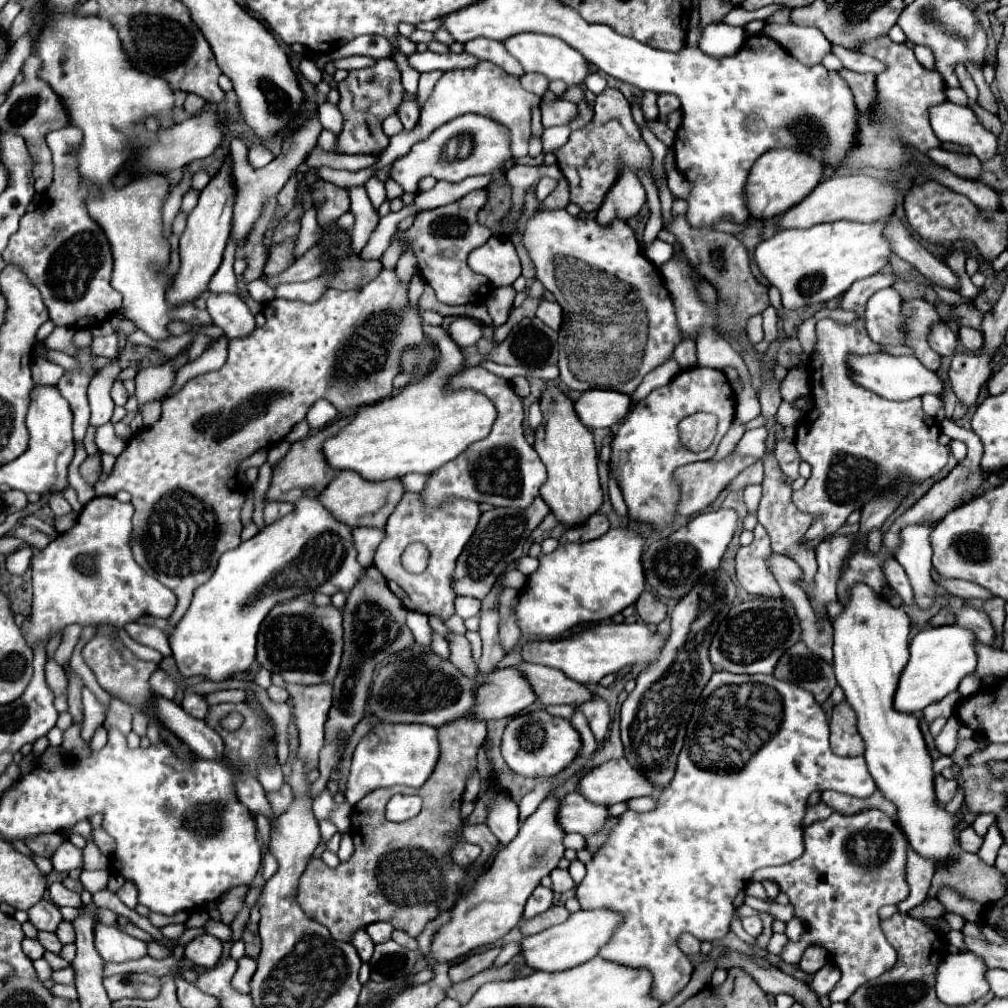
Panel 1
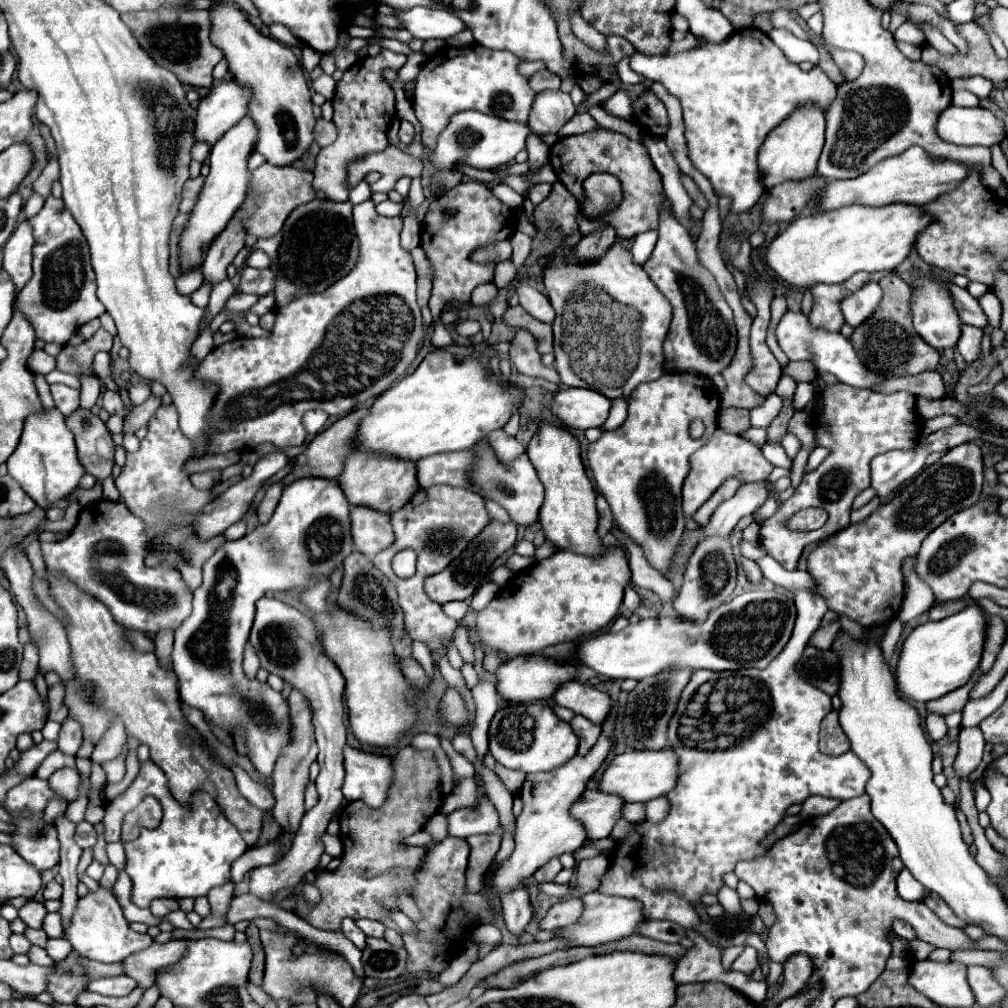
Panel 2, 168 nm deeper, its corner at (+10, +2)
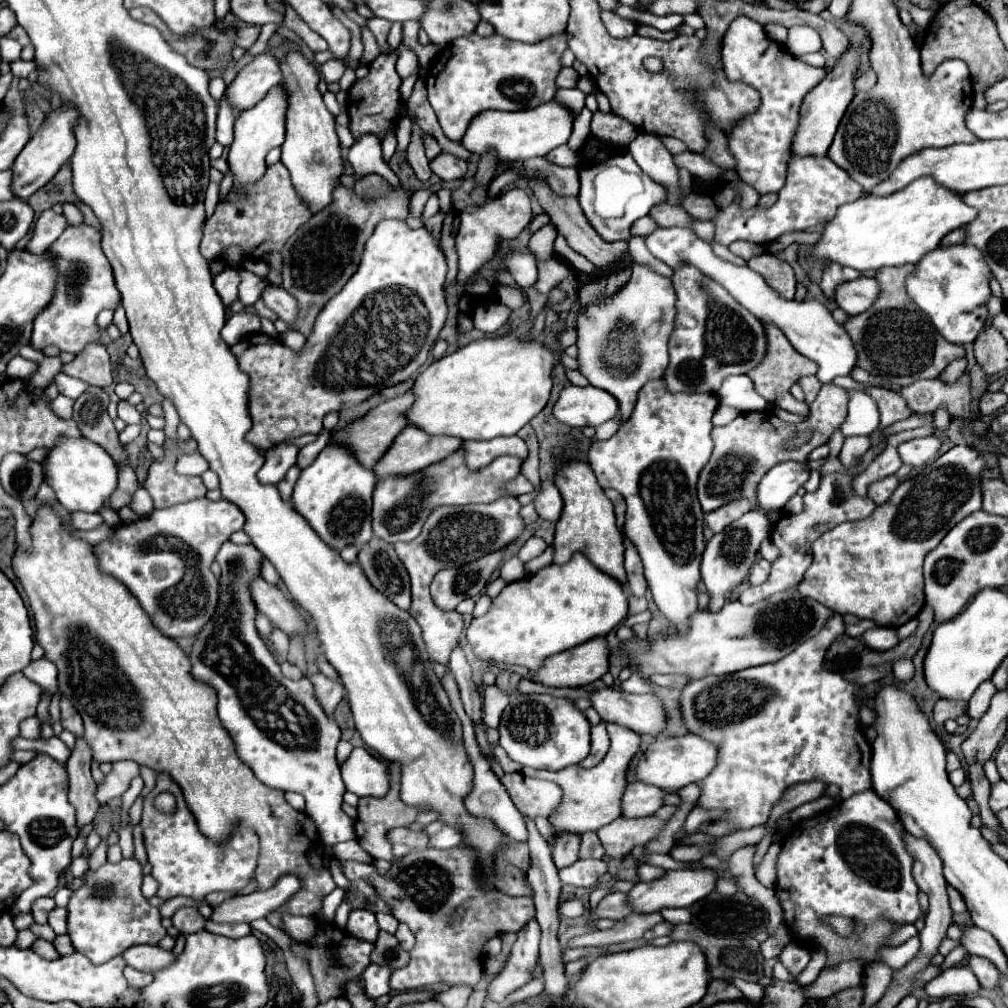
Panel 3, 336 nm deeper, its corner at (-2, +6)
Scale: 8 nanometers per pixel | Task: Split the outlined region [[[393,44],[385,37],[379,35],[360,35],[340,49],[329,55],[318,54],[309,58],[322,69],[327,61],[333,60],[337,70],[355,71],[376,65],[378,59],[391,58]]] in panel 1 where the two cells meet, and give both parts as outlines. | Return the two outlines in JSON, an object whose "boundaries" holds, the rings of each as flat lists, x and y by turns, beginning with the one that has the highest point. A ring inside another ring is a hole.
{"boundaries":[[[360,35,356,39,352,39,352,41,348,41,346,45,342,45,340,49,333,51,332,54,318,54,317,57,309,55,309,58,322,69,327,61,334,61,354,55,368,56,376,60,391,58,393,50,393,44,388,39,385,39,385,37,382,37,382,35]],[[354,55,334,60,333,63,335,64,335,68,337,68,337,70,346,70,350,72,352,70,355,71,374,66,376,65,375,63,377,63,377,60,368,56]]]}

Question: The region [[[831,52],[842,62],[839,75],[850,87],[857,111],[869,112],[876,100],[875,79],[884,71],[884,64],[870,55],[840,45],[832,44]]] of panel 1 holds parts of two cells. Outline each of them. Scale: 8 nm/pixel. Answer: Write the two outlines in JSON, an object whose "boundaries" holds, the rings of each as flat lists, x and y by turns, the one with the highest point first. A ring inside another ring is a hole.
{"boundaries":[[[832,44,831,52,842,62,843,68,856,73,872,73,874,76,877,76,885,68,882,61,857,50,852,51,846,49,846,47]],[[846,68,840,69,839,75,842,77,842,80,846,81,848,87,850,87,857,111,862,113,869,112,872,104,874,104,874,100,876,100,876,76,872,73,856,73]]]}

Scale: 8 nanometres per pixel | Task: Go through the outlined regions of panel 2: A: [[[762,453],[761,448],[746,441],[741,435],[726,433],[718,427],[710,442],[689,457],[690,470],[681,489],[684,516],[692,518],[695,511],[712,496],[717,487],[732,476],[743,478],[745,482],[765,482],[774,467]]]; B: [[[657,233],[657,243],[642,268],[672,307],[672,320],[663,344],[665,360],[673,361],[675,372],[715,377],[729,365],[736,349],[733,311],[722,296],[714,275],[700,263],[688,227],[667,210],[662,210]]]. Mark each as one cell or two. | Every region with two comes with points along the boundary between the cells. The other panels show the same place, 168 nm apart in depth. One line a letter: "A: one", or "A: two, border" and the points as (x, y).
A: one
B: one

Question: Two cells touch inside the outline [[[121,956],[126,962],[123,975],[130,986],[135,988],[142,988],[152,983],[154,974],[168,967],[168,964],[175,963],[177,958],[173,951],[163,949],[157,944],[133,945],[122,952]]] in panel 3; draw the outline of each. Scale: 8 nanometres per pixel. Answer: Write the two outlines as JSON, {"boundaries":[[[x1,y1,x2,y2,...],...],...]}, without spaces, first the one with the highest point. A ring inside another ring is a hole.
{"boundaries":[[[140,944,128,947,122,952,126,966,133,967,143,973,157,974,157,971,175,963,177,955,171,950,163,949,159,945]],[[125,966,123,975,128,980,130,986,135,988,142,988,145,985,152,983,152,980,154,979,154,974,143,973,143,971,137,971,130,966]]]}

